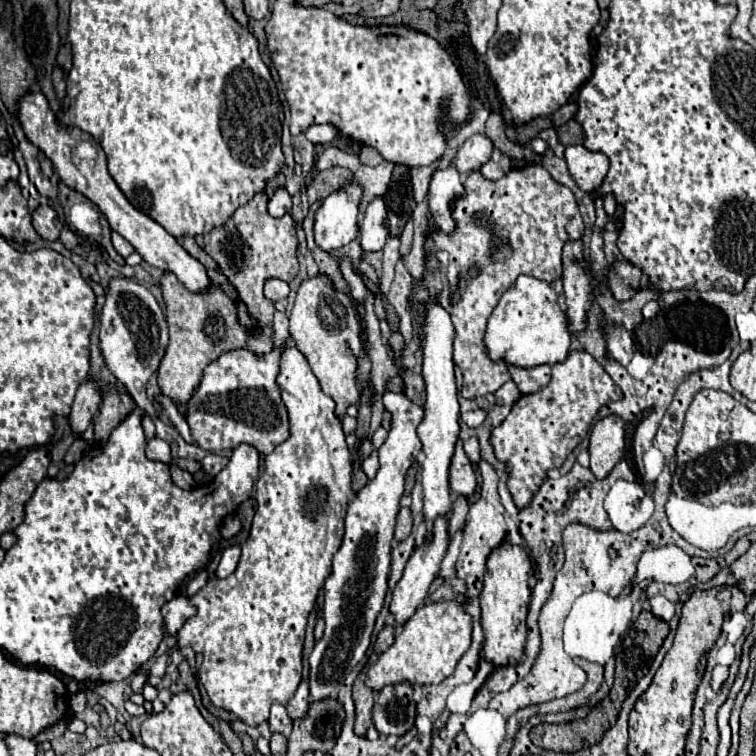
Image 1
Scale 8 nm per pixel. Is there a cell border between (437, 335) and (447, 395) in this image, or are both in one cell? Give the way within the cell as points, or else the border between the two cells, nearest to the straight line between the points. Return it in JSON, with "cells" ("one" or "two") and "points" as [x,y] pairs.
{"cells":"one","points":[[439,366]]}

